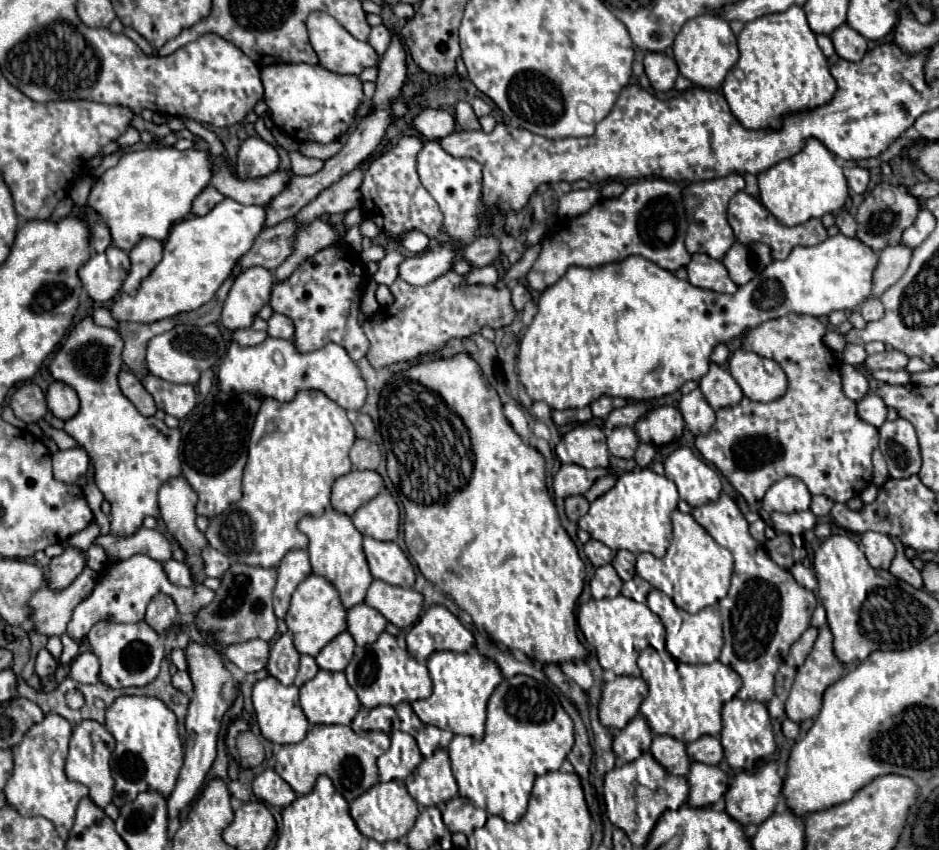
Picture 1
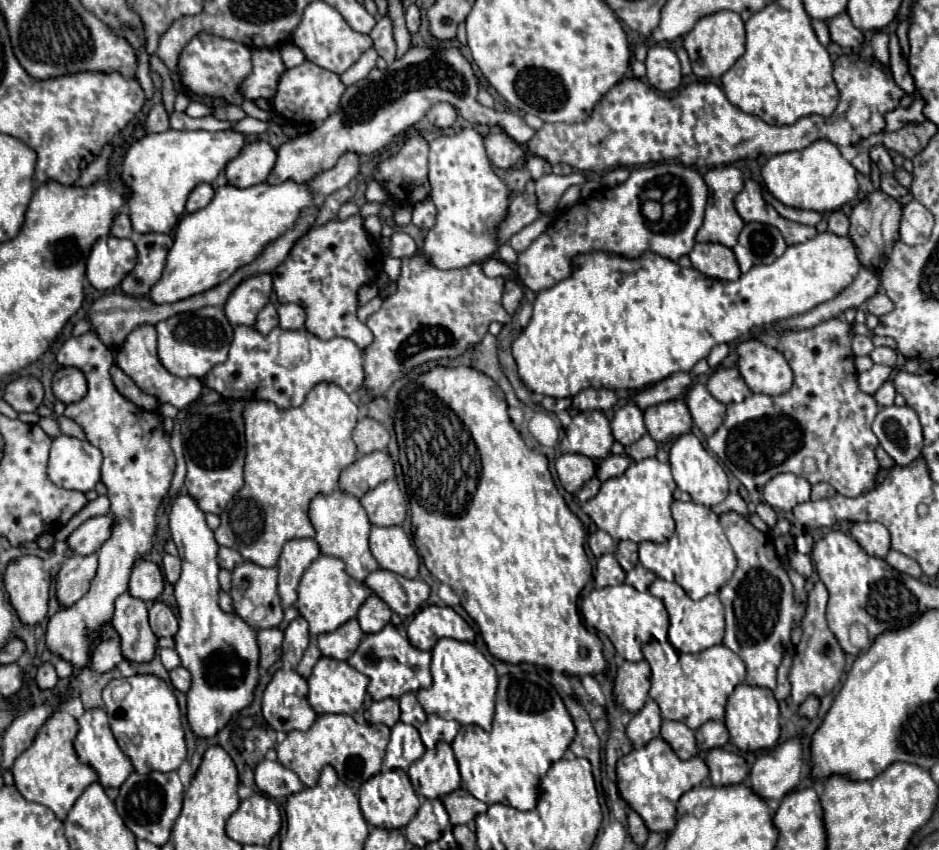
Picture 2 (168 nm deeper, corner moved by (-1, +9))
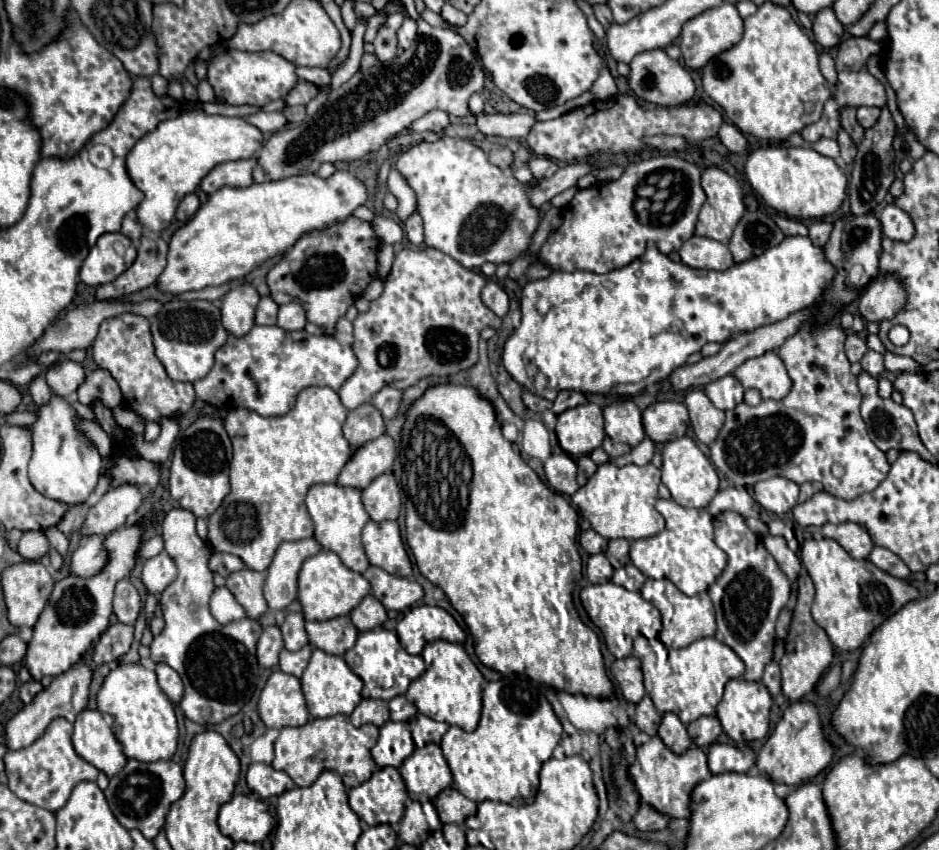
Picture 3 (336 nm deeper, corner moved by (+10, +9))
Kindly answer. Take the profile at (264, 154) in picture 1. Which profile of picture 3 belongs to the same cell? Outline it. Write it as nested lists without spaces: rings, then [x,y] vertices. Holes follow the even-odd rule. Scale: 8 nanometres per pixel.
[[[255,158],[239,160],[239,162],[223,162],[223,164],[215,166],[215,170],[211,170],[207,174],[207,178],[203,178],[199,188],[201,188],[201,192],[205,192],[209,196],[223,186],[233,186],[233,188],[251,186],[253,184],[251,172],[253,172],[255,164],[257,164]]]

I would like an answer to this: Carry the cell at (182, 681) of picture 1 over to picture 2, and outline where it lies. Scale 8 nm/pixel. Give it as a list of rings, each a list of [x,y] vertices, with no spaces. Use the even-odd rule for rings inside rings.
[[[178,666],[174,670],[170,670],[170,682],[176,690],[180,692],[188,692],[190,688],[190,672],[184,666]]]

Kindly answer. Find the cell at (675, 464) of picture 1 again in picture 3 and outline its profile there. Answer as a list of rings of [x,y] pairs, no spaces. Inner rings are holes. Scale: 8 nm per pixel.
[[[677,438],[663,446],[663,484],[669,488],[671,498],[681,506],[693,506],[693,508],[707,508],[715,492],[719,490],[719,476],[713,468],[713,464],[707,460],[707,456],[699,450],[699,446],[689,438]]]

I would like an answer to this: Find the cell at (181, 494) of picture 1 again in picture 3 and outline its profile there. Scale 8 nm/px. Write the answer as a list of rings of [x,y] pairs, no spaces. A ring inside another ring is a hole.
[[[173,508],[163,518],[163,542],[167,554],[175,560],[179,574],[163,590],[159,606],[163,610],[165,628],[151,642],[151,660],[169,664],[185,684],[185,696],[181,708],[187,718],[199,724],[207,720],[223,720],[235,716],[243,704],[253,696],[259,664],[255,656],[261,624],[251,618],[243,618],[229,624],[219,624],[209,612],[209,598],[215,590],[213,572],[207,562],[211,548],[195,532],[195,516],[189,510]]]

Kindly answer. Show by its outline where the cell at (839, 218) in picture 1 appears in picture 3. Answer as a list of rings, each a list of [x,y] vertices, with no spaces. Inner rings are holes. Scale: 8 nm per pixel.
[[[817,220],[809,226],[809,238],[815,246],[825,246],[827,240],[829,240],[829,234],[831,234],[831,224],[829,222],[823,222],[823,220]]]

